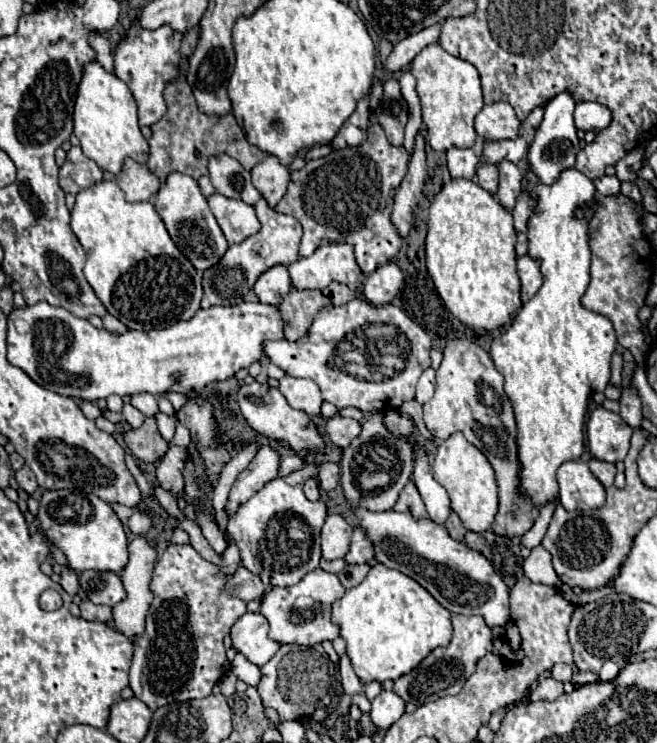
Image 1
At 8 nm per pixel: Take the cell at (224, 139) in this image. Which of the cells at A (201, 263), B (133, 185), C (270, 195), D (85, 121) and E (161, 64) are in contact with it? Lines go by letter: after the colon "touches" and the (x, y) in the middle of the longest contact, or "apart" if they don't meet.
A: touches (179, 172)
B: touches (153, 173)
C: touches (258, 162)
D: touches (148, 151)
E: touches (164, 99)

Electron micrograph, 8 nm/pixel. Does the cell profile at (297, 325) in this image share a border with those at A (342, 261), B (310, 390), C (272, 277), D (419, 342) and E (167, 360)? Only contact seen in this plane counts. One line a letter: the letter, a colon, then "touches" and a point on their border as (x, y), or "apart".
A: touches (324, 286)
B: apart
C: touches (285, 296)
D: touches (314, 318)
E: touches (282, 322)

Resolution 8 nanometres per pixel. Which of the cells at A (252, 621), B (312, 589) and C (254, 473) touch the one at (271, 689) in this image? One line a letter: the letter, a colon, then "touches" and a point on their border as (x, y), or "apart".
A: touches (271, 657)
B: touches (301, 645)
C: apart

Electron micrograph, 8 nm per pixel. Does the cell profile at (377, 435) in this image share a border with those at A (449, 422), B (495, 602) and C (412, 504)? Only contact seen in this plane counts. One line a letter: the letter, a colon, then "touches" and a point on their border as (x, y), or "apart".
A: apart
B: touches (371, 510)
C: touches (401, 491)

